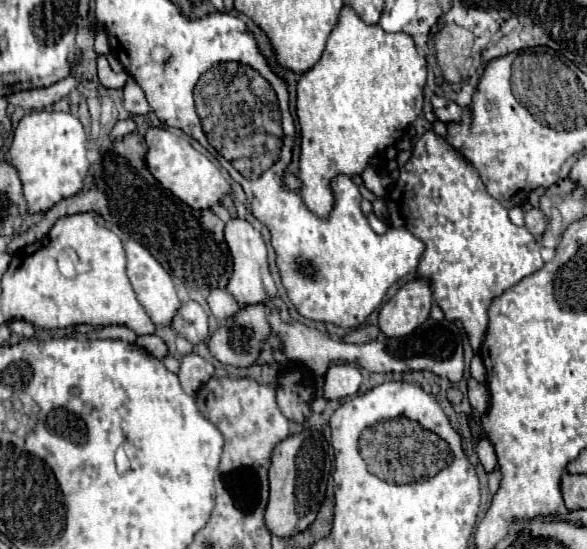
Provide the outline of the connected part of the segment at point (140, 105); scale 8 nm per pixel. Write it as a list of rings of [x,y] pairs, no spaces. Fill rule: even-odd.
[[[128,78],[128,82],[124,84],[122,92],[124,92],[124,106],[126,106],[126,110],[130,114],[140,116],[140,114],[148,114],[150,112],[146,96],[144,96],[142,88],[136,84],[134,78]]]

